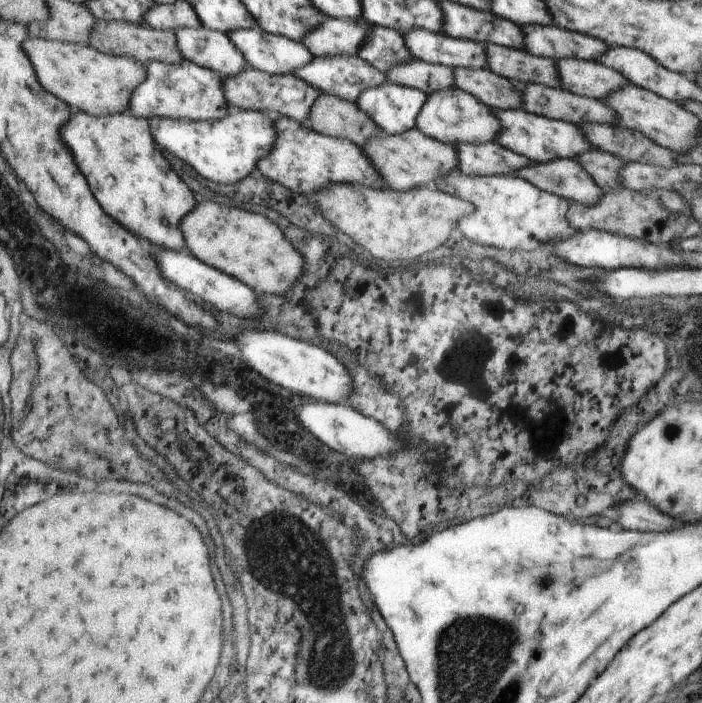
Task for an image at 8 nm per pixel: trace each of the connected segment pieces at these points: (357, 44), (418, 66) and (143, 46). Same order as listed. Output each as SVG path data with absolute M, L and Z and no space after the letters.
M326 17L326 22L314 28L302 43L309 48L314 57L358 56L368 34L372 30L364 18L342 20Z
M420 59L402 62L396 68L392 65L385 76L390 83L408 85L427 94L457 86L453 69Z
M99 20L98 26L92 32L91 44L105 53L113 53L116 56L134 57L145 62L165 62L168 64L182 64L186 60L180 44L178 44L178 32L176 30L160 30L150 24L132 24L132 22L106 22Z

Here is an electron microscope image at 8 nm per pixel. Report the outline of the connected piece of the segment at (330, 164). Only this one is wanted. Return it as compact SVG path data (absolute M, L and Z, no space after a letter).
M286 117L276 120L275 128L277 144L270 156L261 160L258 170L290 192L316 195L330 184L358 183L372 188L387 187L385 178L378 174L369 154L353 141L319 133L307 124Z

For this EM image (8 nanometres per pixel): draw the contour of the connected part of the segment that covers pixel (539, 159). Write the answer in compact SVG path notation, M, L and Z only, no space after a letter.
M524 108L520 110L493 110L503 125L503 131L495 142L505 146L512 152L529 157L534 163L548 164L550 160L563 158L575 159L585 155L594 147L578 125L569 121L552 120L547 116L529 113Z

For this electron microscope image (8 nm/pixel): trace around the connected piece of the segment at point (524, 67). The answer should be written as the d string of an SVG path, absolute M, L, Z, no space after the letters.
M487 44L485 48L489 56L489 70L498 76L522 85L543 84L562 88L556 59L497 44Z

